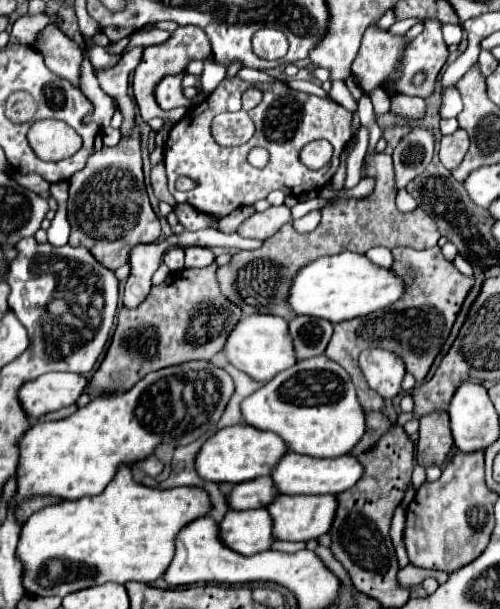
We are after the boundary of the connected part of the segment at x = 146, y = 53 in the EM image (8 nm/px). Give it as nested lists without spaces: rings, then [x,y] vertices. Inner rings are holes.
[[[181,26],[177,28],[171,38],[163,44],[157,44],[157,46],[149,46],[143,50],[143,56],[141,56],[141,62],[139,66],[135,68],[135,76],[133,76],[133,94],[135,94],[135,100],[137,100],[137,106],[139,106],[139,116],[147,122],[151,118],[161,118],[164,121],[169,120],[172,122],[178,122],[187,114],[187,108],[180,107],[180,111],[163,111],[159,108],[157,100],[155,100],[155,88],[157,84],[169,76],[169,74],[181,74],[185,72],[189,60],[213,60],[211,54],[211,46],[209,39],[205,36],[205,32],[201,28],[195,28],[195,26]]]

